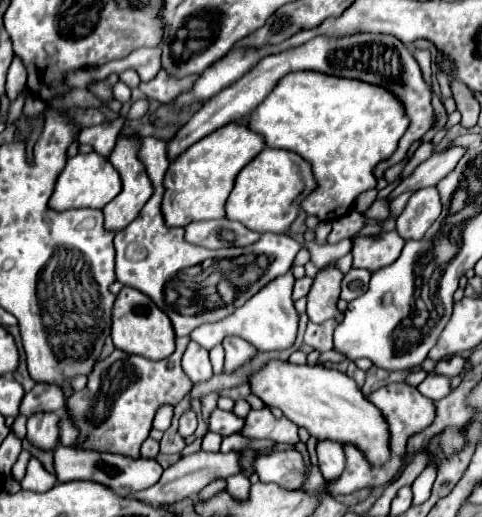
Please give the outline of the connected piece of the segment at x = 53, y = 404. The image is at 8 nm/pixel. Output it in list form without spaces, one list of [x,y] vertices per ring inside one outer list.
[[[35,384],[31,392],[25,394],[19,414],[25,418],[33,416],[35,412],[55,412],[61,414],[65,408],[65,396],[61,388],[49,386],[49,384]]]

